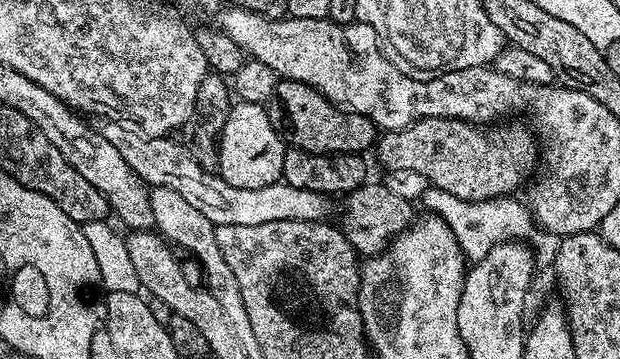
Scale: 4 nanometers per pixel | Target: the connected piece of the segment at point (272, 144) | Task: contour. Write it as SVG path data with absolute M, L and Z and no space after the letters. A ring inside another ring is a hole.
M240 100L233 103L226 126L222 126L218 175L230 186L242 186L242 190L258 190L258 186L281 183L285 151L286 141L277 125L270 122L267 107Z

